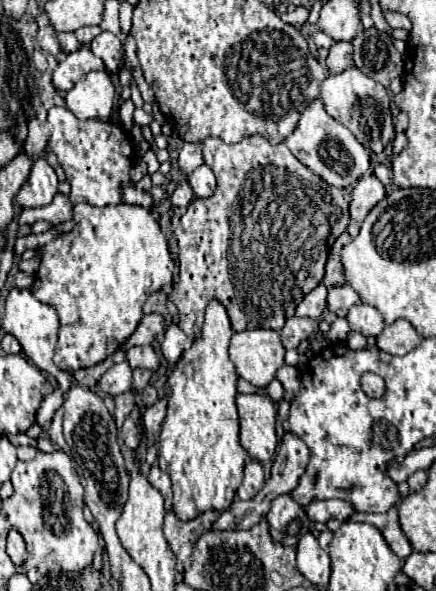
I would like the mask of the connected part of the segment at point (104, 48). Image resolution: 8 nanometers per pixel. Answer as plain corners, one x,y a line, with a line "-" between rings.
103,31
101,35
97,35
93,41
91,41
91,51
103,59
103,65
105,65
105,71
107,73
115,73
119,69
119,63
121,63
121,41
109,33
109,31

